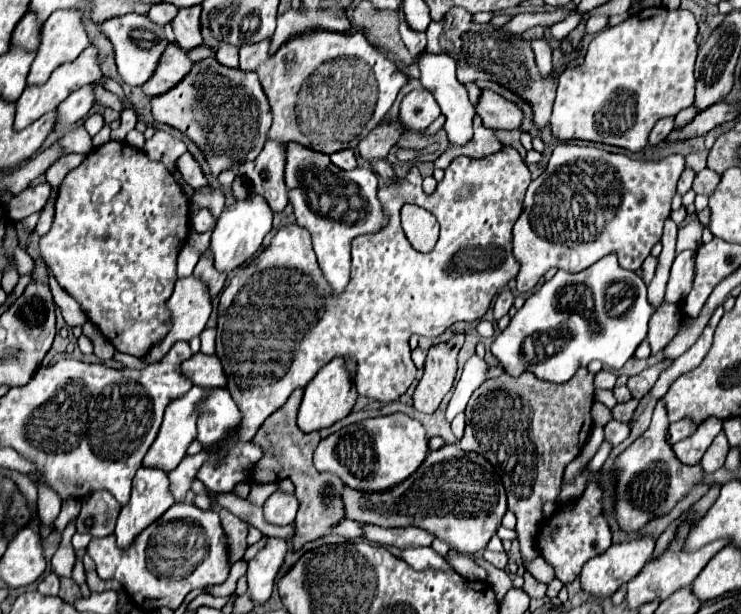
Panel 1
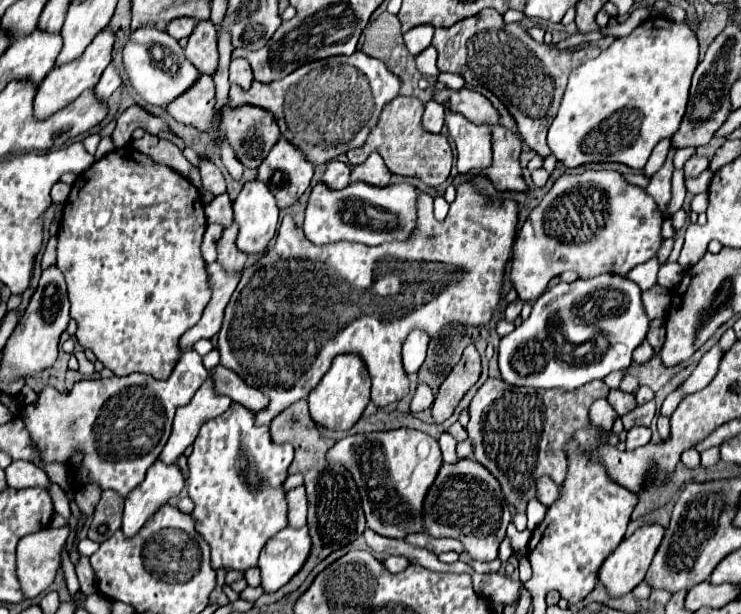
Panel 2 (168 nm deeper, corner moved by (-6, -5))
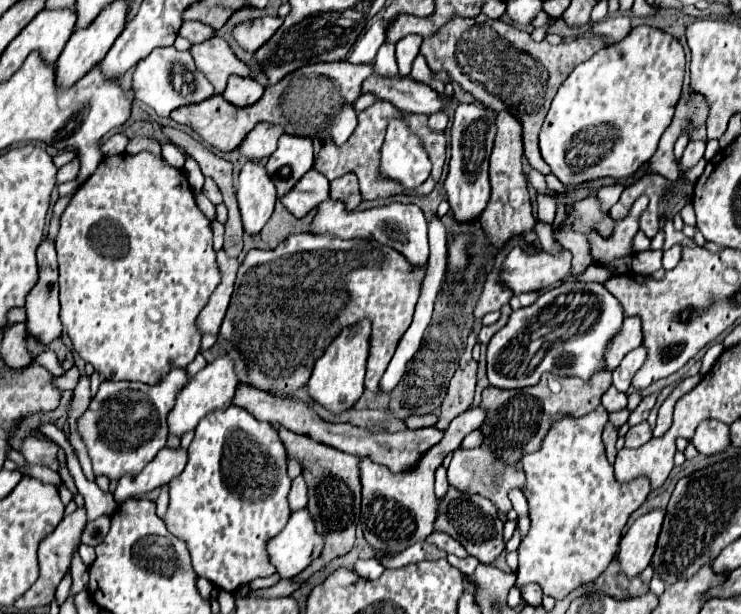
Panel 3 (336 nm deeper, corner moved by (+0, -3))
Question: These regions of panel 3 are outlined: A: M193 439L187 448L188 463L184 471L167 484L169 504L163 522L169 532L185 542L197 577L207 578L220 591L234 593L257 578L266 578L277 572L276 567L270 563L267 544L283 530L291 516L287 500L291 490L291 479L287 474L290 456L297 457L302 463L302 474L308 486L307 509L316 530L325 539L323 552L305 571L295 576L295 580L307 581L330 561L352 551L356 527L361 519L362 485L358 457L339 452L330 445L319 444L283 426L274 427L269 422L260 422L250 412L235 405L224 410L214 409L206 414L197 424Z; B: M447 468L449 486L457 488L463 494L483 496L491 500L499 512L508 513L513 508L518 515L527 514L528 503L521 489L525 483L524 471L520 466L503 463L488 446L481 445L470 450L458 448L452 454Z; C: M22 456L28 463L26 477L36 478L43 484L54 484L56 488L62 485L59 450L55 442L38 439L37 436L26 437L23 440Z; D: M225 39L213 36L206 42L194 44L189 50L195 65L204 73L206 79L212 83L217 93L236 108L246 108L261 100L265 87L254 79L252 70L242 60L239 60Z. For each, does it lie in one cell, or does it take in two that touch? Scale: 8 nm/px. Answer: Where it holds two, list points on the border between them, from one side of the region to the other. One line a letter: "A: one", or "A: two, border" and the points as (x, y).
A: two, border (277, 427), (276, 431), (283, 448), (289, 456)
B: two, border (520, 489), (514, 487), (508, 492), (509, 502), (512, 507)
C: two, border (28, 463), (42, 464), (59, 472)
D: two, border (253, 79), (233, 74), (227, 80), (223, 93)

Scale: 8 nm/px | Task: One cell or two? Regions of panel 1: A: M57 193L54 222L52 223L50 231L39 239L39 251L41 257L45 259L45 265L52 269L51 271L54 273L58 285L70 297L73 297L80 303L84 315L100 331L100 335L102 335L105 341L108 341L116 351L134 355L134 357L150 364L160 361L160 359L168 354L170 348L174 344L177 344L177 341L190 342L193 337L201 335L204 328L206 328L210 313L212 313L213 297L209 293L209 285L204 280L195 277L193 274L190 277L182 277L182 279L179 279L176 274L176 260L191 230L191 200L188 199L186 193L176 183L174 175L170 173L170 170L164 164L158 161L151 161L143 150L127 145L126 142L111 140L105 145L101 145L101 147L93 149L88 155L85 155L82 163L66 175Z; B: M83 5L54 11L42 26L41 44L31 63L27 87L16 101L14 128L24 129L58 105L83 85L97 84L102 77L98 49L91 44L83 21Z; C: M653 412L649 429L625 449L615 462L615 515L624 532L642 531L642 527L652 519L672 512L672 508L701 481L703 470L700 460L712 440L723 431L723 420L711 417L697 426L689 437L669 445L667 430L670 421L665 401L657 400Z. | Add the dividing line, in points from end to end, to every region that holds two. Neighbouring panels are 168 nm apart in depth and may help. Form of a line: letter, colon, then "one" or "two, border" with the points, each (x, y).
A: two, border (178, 278), (166, 302), (170, 313), (169, 330), (163, 339), (142, 359)
B: two, border (91, 44), (70, 62), (60, 64), (42, 84), (27, 85)
C: two, border (672, 445), (674, 454), (682, 462), (688, 465), (699, 464)

